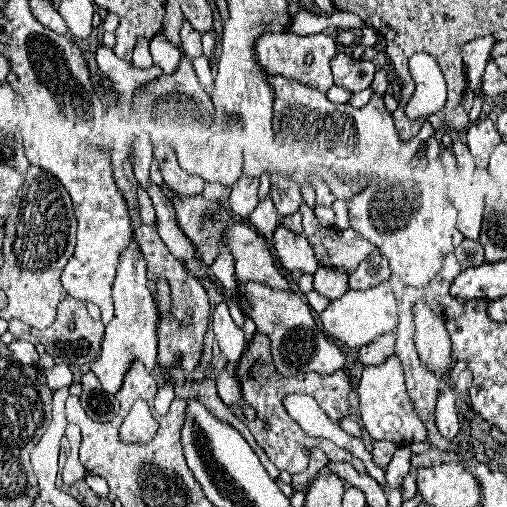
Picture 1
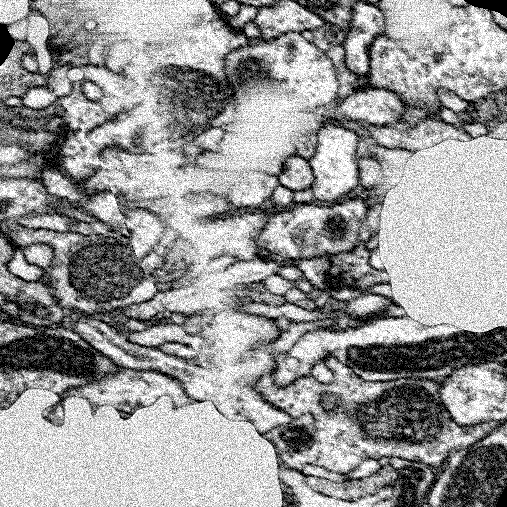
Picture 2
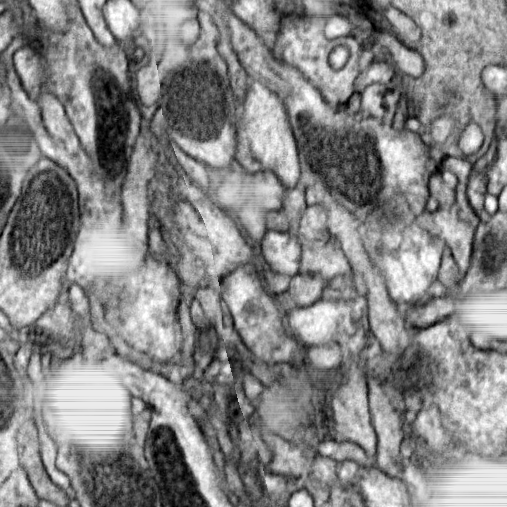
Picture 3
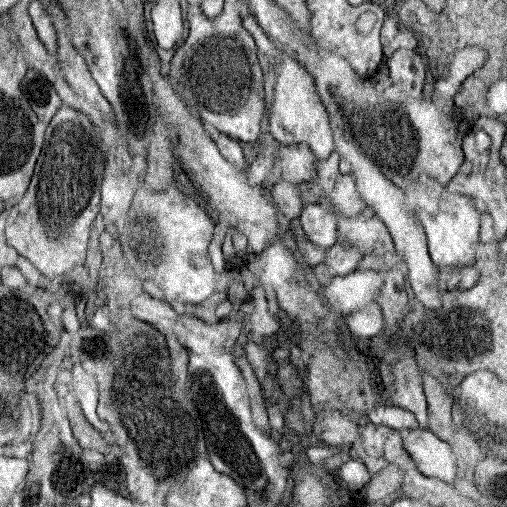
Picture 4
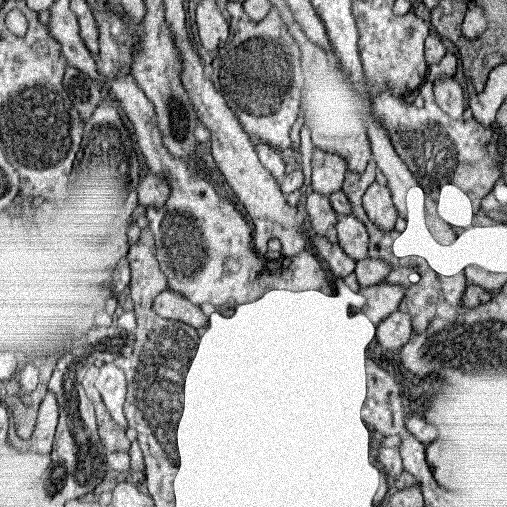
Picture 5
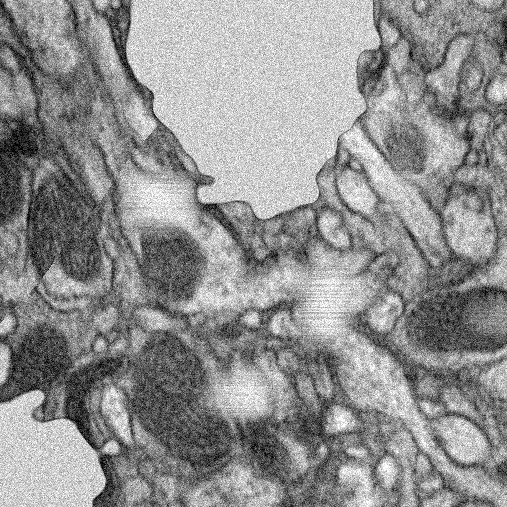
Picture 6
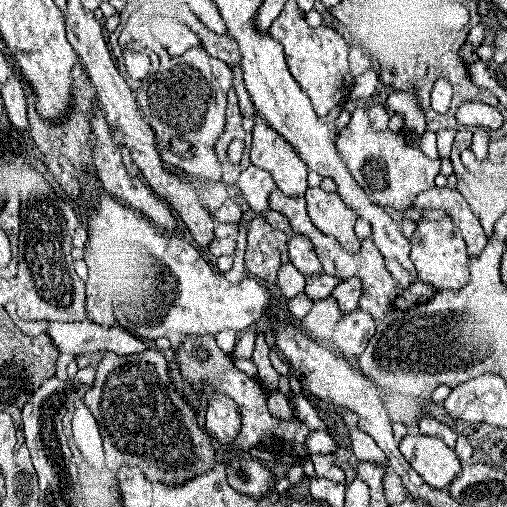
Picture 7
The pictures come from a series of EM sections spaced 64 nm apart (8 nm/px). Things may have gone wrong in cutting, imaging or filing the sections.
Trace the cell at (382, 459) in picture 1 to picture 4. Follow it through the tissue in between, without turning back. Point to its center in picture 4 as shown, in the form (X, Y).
(373, 441)

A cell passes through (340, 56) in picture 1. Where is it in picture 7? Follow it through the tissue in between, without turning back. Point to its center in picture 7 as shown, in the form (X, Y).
(379, 115)

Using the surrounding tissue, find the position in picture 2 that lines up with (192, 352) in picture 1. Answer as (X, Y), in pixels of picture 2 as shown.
(294, 325)

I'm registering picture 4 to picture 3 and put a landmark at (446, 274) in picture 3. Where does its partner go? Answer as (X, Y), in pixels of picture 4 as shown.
(486, 233)

